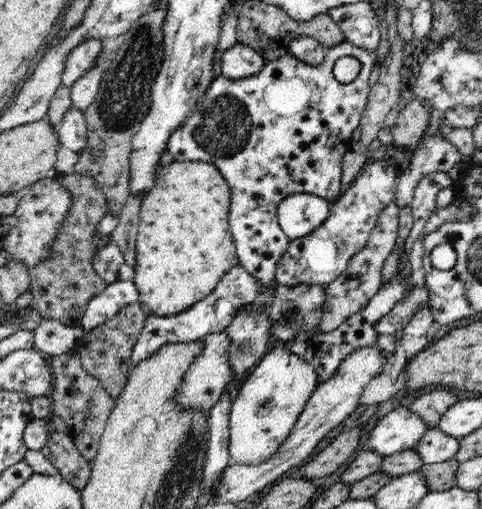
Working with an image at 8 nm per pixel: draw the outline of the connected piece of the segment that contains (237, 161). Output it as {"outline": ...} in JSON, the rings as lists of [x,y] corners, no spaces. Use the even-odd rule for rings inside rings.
{"outline":[[[347,41],[326,48],[323,63],[318,66],[305,63],[285,50],[281,57],[266,60],[255,75],[247,78],[230,79],[218,73],[209,89],[195,103],[193,111],[167,139],[165,151],[172,155],[173,161],[212,163],[221,172],[231,192],[231,233],[237,247],[238,265],[272,291],[279,259],[291,242],[278,224],[279,202],[298,193],[333,201],[342,193],[342,157],[353,145],[351,135],[360,126],[371,87],[371,73],[377,64],[375,52]],[[347,56],[359,60],[361,68],[356,80],[341,84],[335,80],[333,65],[337,59]]]}

